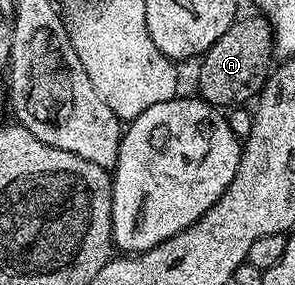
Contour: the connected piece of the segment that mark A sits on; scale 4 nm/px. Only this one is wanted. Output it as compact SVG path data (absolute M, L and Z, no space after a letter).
M263 16L255 17L241 17L202 56L198 94L212 106L236 108L251 103L268 80L274 66L272 25Z

